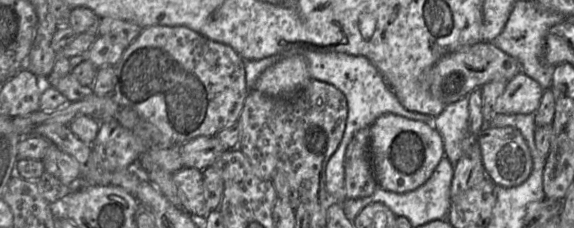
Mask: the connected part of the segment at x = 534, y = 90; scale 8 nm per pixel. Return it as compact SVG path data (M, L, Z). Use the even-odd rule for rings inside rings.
M524 73L507 81L495 104L497 114L530 114L538 109L544 89Z

